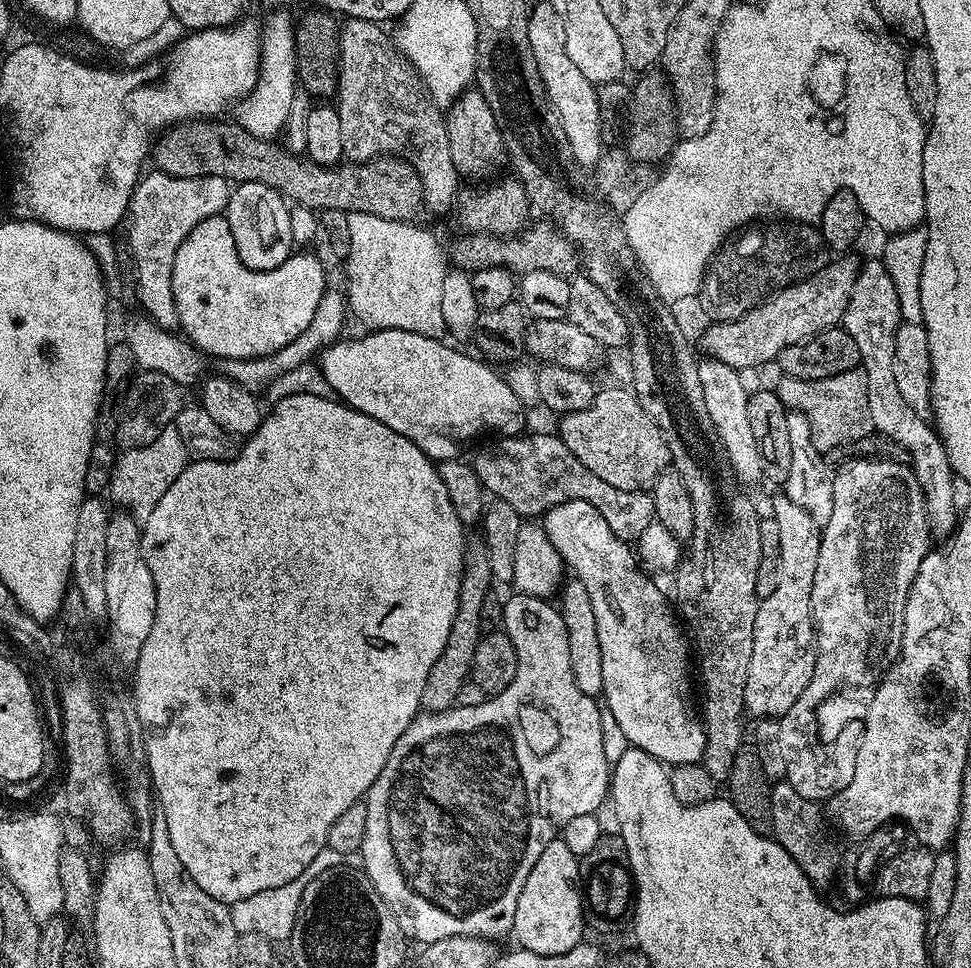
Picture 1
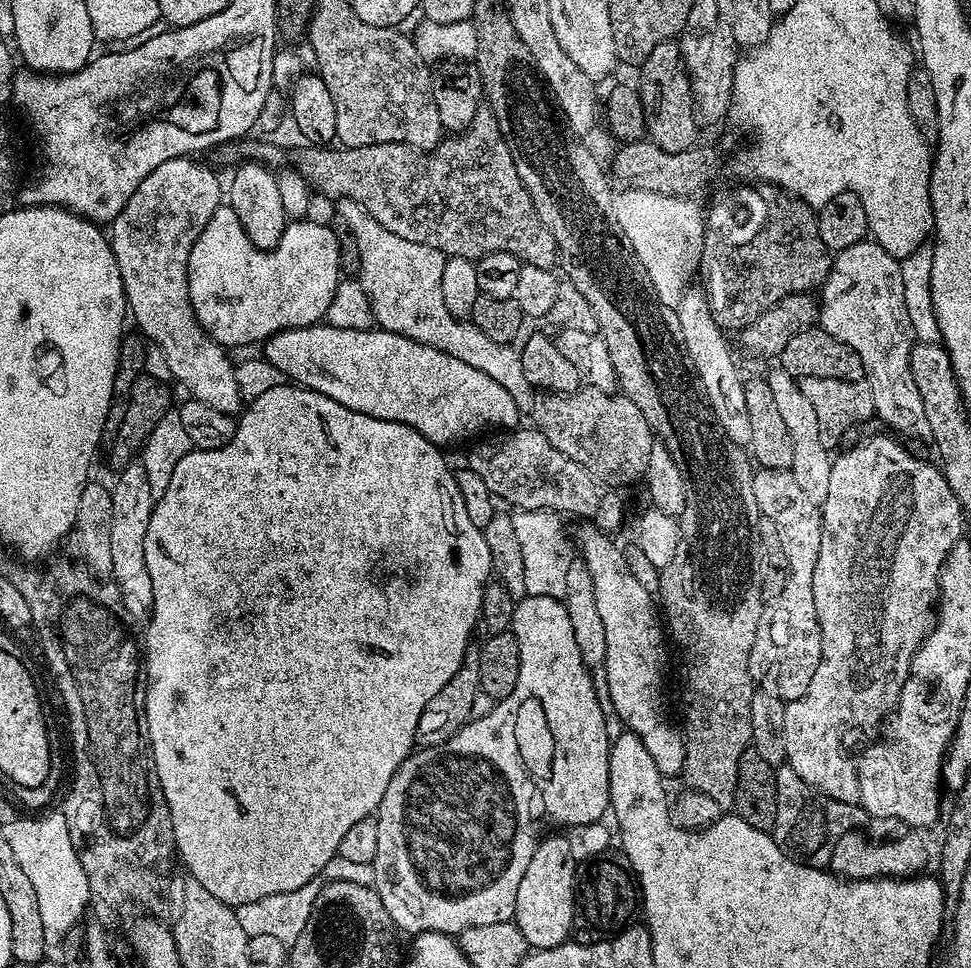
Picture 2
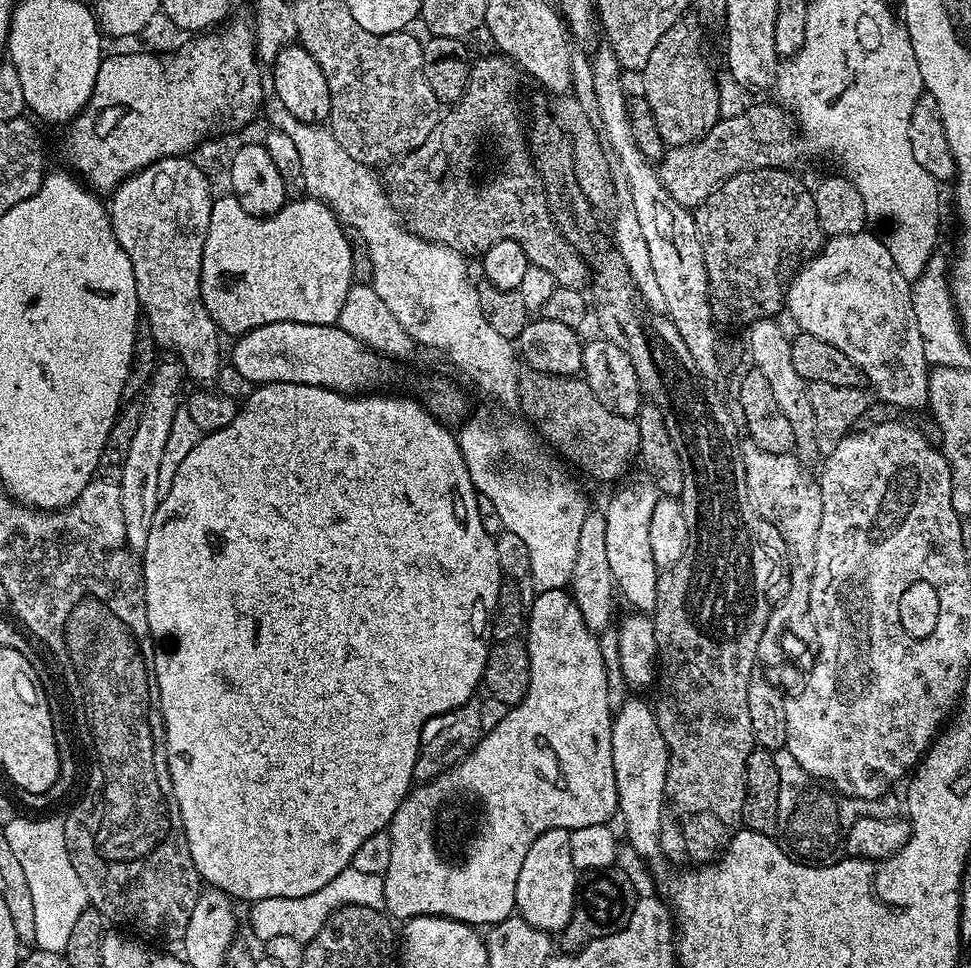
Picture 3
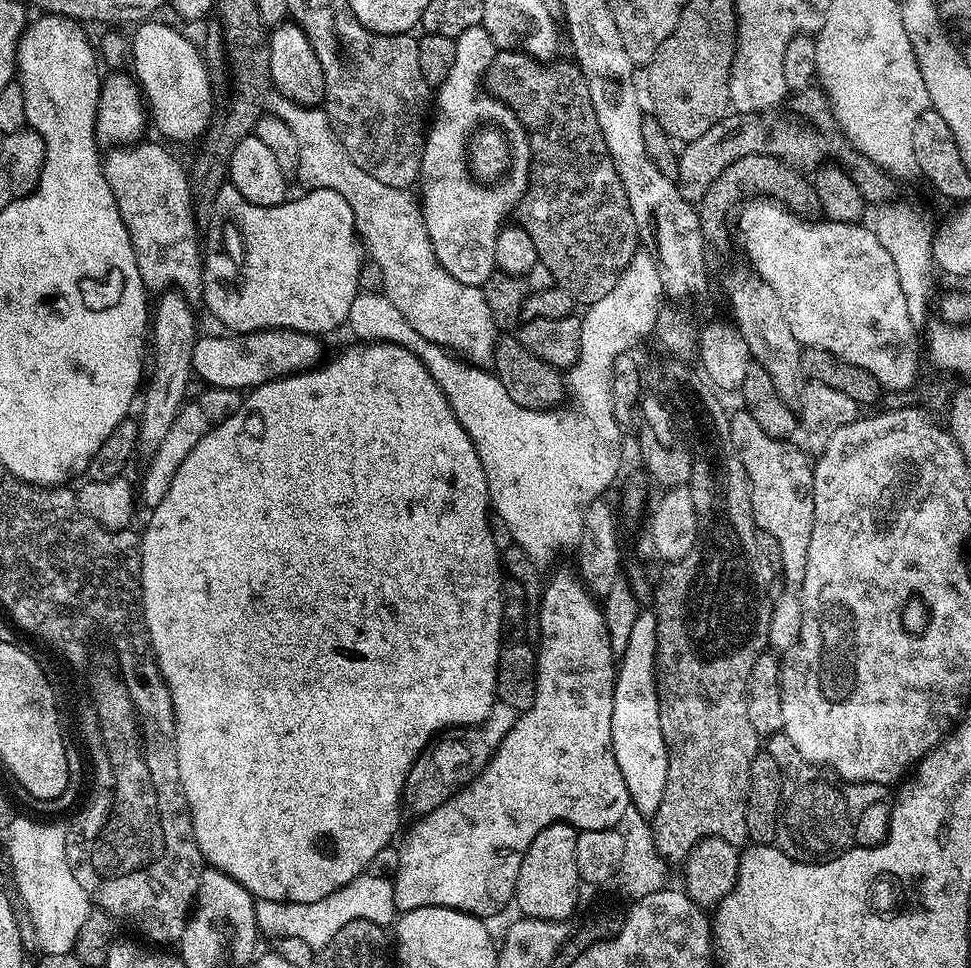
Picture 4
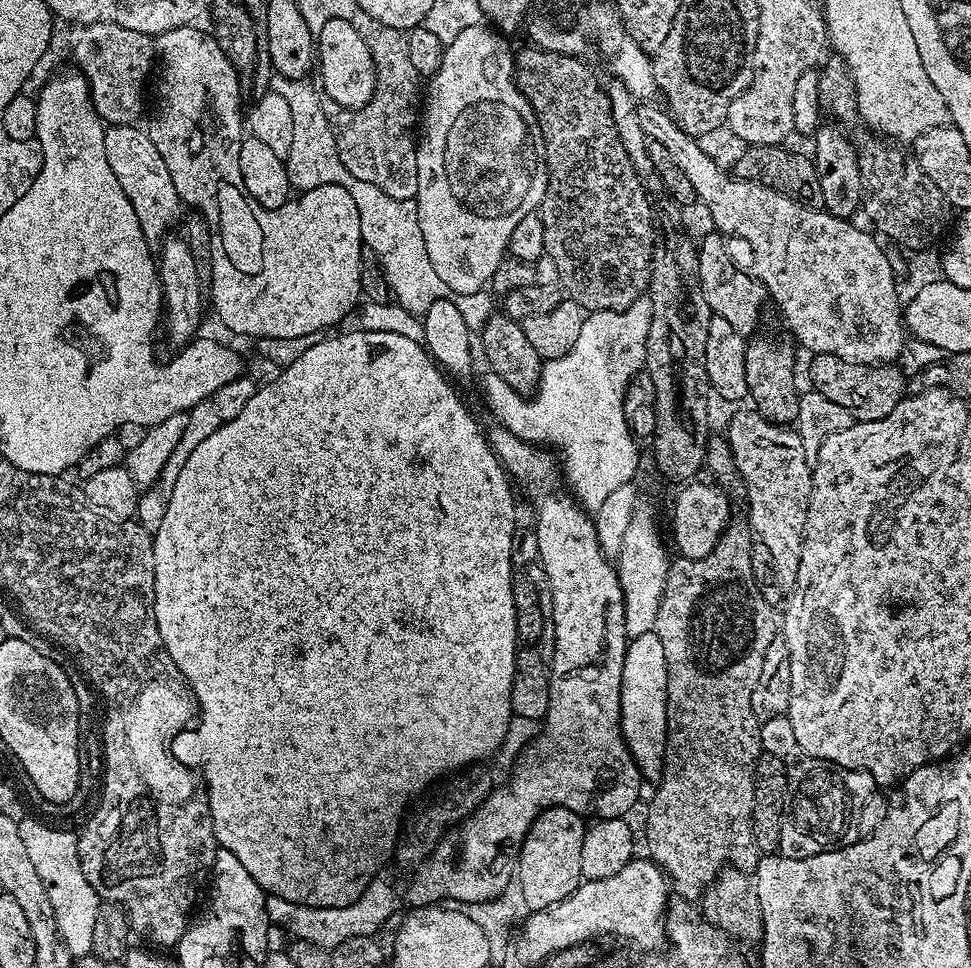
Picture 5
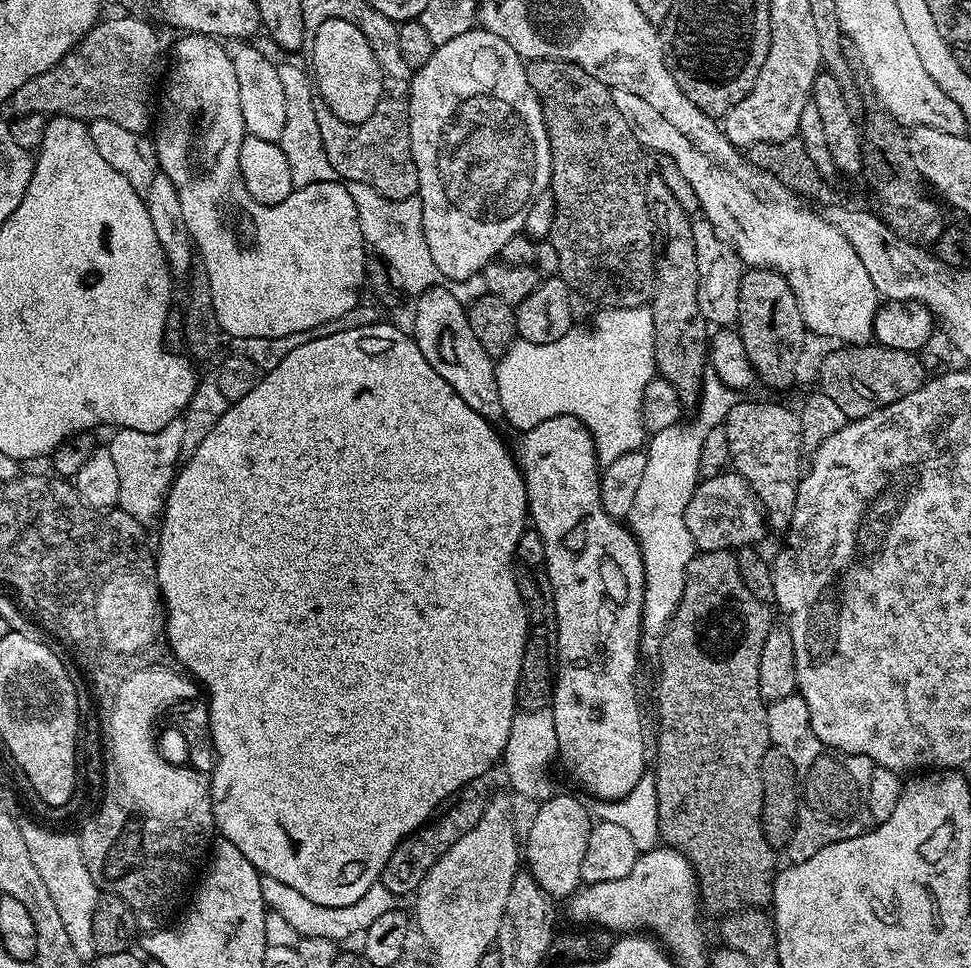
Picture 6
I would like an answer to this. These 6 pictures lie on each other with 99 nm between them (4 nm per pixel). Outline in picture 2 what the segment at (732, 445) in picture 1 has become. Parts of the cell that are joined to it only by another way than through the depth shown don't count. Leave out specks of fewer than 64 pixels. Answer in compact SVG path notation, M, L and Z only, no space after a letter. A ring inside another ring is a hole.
M689 287L679 304L675 305L675 310L678 314L678 326L682 326L682 342L686 342L688 357L700 381L704 399L712 407L724 433L735 444L747 445L750 438L750 417L746 414L746 380L745 377L740 377L740 372L736 369L736 360L732 357L731 346L728 345L729 337L714 322L703 287Z

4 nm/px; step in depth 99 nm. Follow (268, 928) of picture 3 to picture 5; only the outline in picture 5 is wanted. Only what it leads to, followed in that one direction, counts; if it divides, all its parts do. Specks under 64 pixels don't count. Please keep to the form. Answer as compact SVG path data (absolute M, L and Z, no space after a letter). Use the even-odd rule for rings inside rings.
M377 878L366 886L366 890L353 904L341 908L311 908L305 904L295 904L286 898L265 895L264 912L275 927L277 924L278 927L285 928L289 937L314 942L331 950L355 936L375 937L376 931L395 914L396 900L398 904L398 892L396 896L395 890L383 878Z

